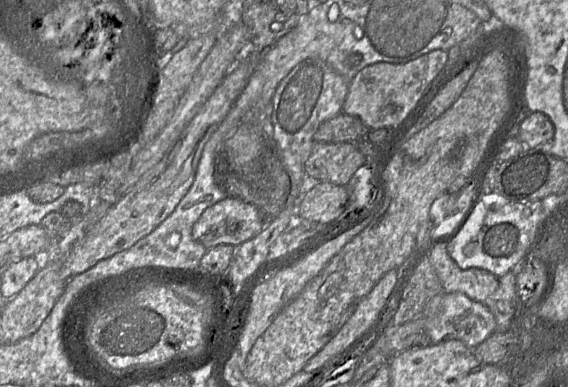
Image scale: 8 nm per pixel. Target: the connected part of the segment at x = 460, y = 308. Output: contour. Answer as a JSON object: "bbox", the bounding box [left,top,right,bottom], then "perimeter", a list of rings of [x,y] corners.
{"bbox":[422,292,496,349],"perimeter":[[[441,292],[432,297],[422,311],[424,331],[432,344],[447,340],[460,340],[474,349],[496,331],[496,320],[490,309],[460,292]]]}

